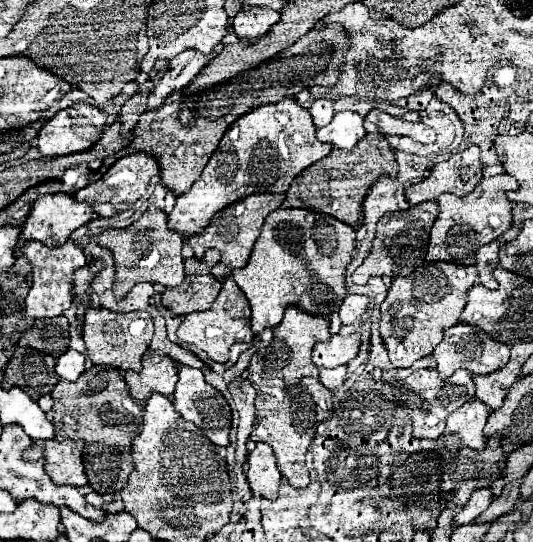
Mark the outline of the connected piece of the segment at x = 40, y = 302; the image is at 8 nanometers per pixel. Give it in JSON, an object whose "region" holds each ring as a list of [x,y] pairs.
{"region":[[[68,238],[64,246],[48,248],[42,242],[24,242],[16,248],[16,256],[22,254],[30,260],[34,272],[34,284],[26,296],[26,318],[46,318],[46,316],[60,316],[72,304],[72,272],[86,264],[84,252]]]}

